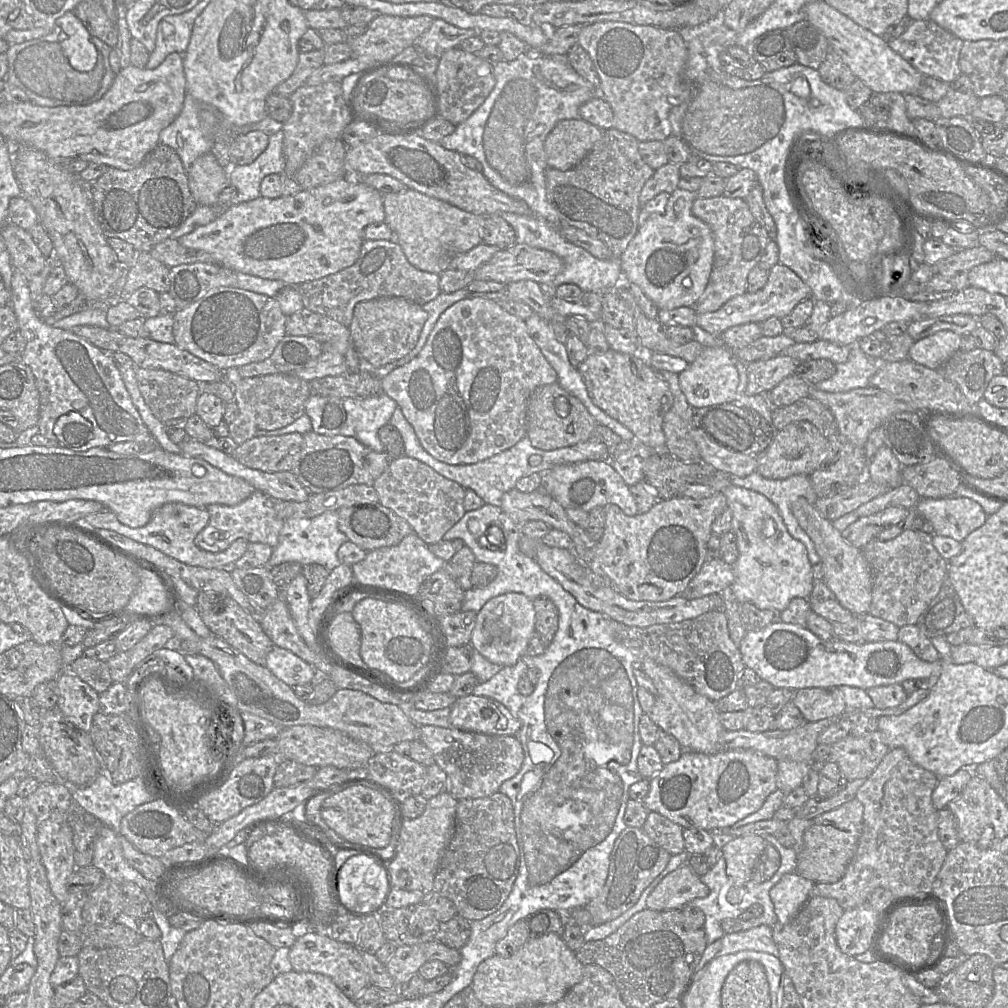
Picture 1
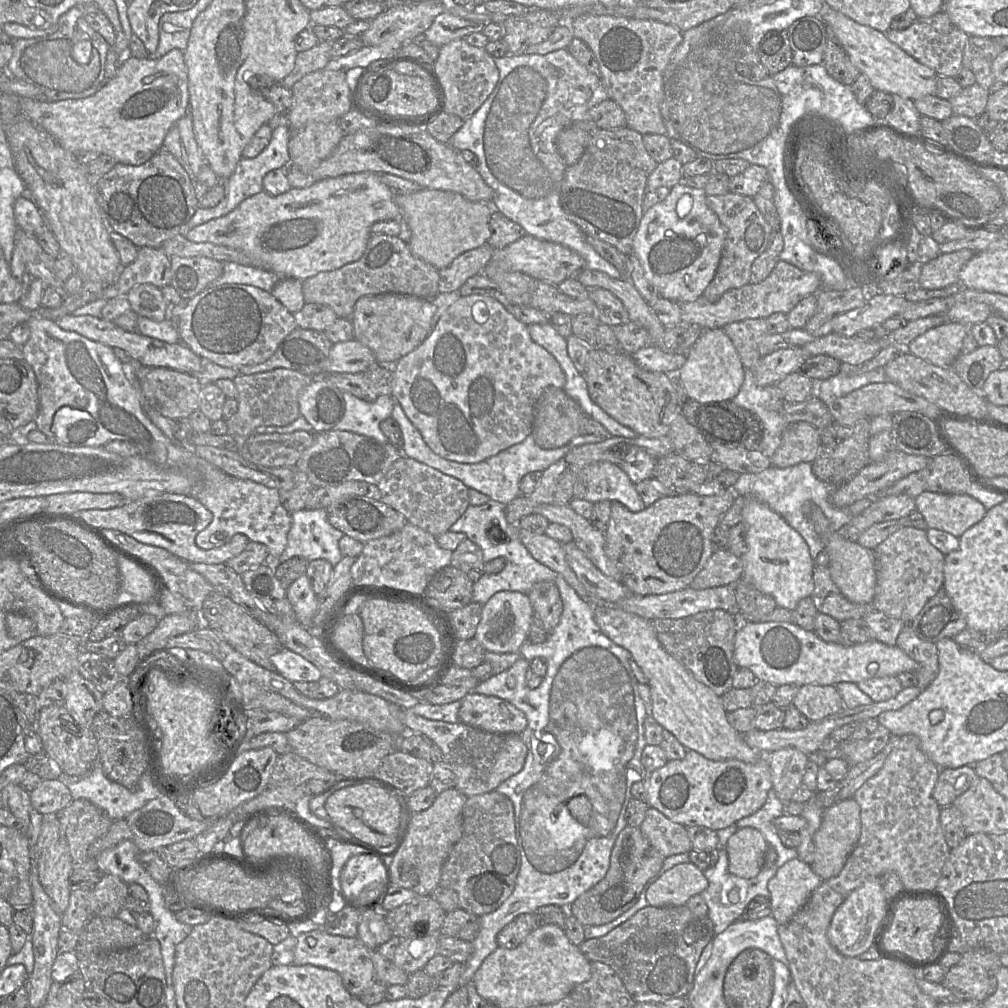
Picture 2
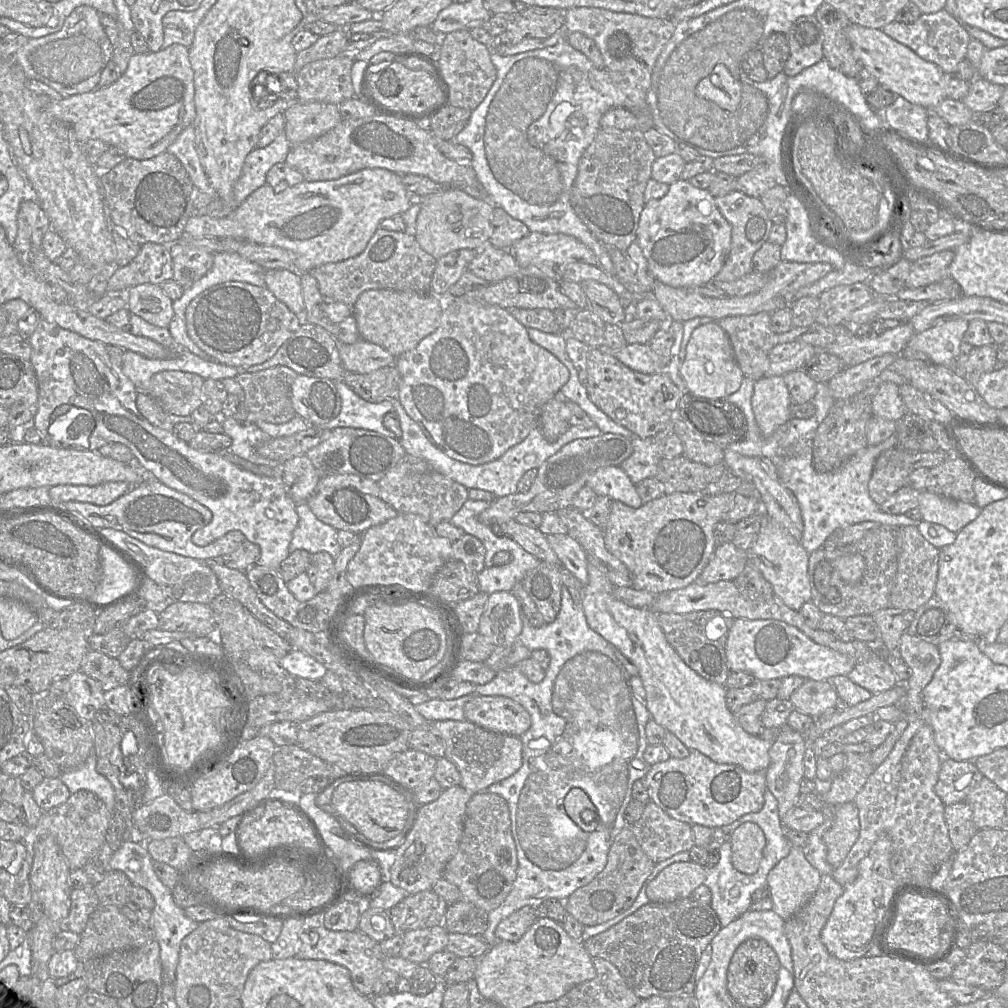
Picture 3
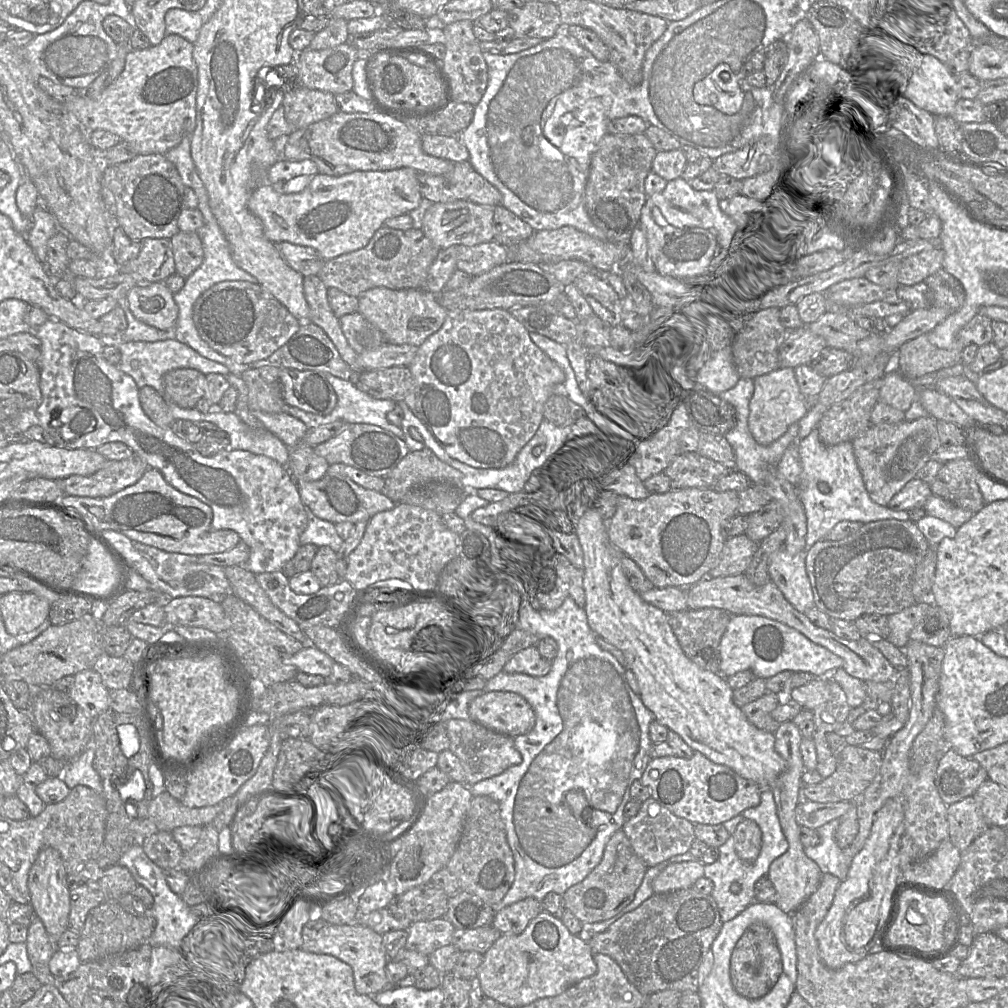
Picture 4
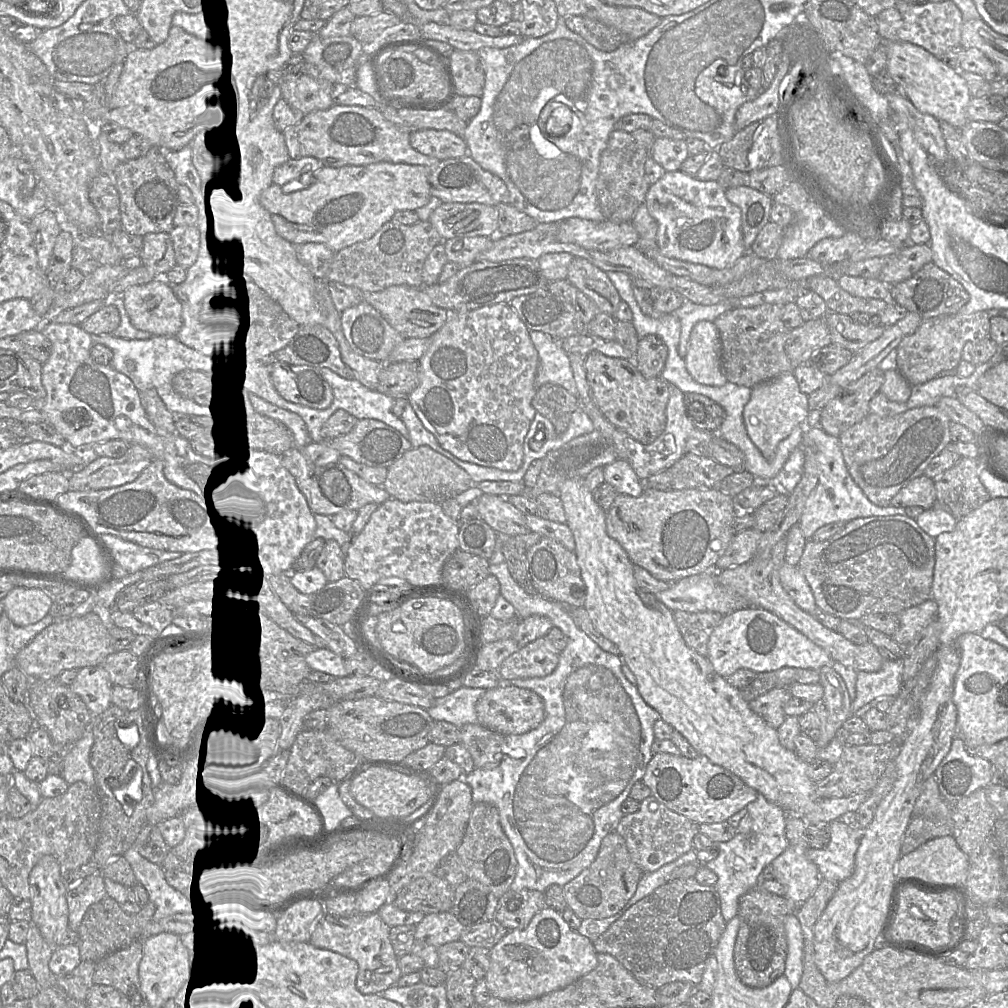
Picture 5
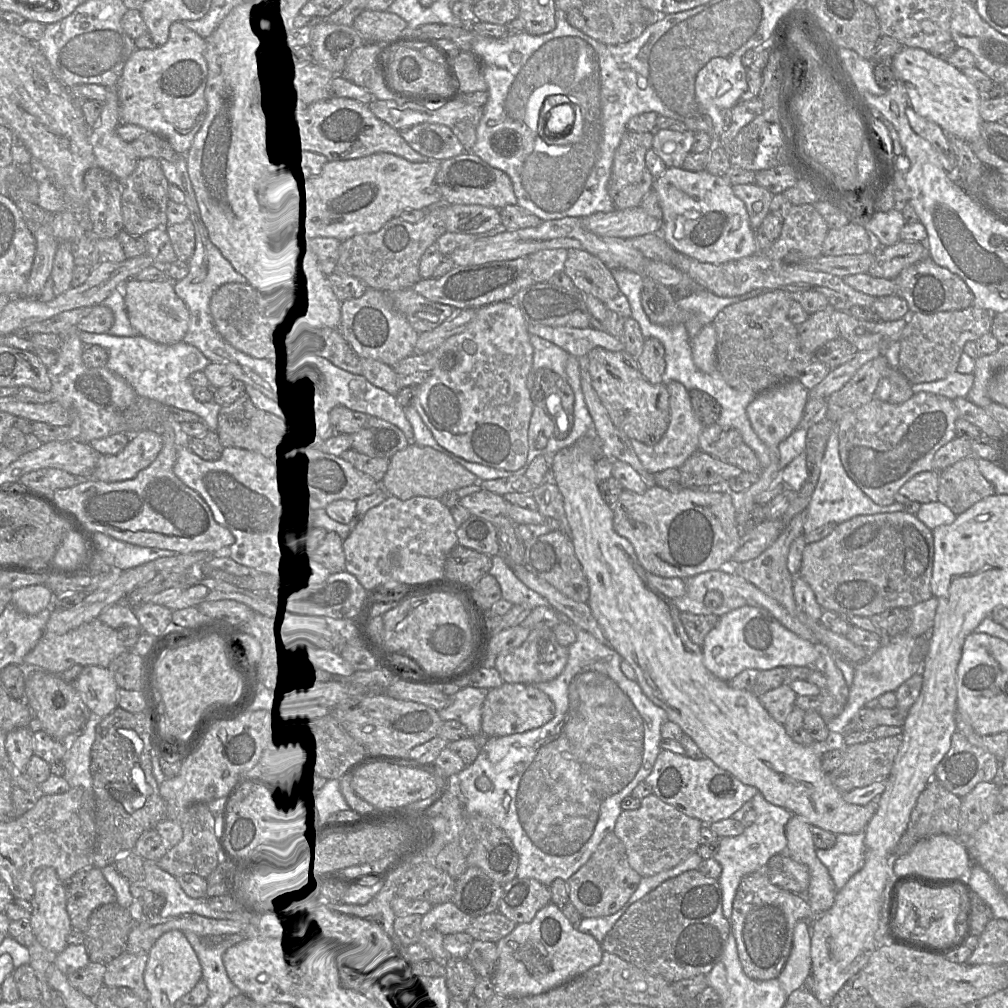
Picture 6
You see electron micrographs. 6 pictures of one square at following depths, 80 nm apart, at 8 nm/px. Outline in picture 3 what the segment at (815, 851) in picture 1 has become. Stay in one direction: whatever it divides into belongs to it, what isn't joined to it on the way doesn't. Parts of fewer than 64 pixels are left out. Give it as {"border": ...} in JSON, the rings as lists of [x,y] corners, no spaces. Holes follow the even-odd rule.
{"border":[[[853,802],[830,807],[833,823],[823,834],[827,861],[837,868],[846,858],[860,834],[859,810]]]}

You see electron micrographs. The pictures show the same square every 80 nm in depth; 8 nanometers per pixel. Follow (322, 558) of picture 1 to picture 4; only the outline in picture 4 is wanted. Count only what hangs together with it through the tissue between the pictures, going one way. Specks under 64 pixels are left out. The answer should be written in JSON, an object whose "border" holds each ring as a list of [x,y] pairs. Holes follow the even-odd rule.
{"border":[[[306,507],[306,514],[308,525],[300,536],[300,546],[306,544],[313,544],[318,548],[328,546],[337,552],[344,540],[337,534],[335,524],[318,518],[308,507]]]}

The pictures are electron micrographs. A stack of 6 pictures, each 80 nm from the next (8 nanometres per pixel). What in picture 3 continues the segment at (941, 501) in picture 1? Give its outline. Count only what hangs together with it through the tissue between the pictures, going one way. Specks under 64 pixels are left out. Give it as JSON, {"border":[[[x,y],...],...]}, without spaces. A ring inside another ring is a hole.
{"border":[[[927,490],[921,491],[918,508],[923,521],[940,524],[955,533],[975,520],[981,512],[976,504],[945,498]]]}

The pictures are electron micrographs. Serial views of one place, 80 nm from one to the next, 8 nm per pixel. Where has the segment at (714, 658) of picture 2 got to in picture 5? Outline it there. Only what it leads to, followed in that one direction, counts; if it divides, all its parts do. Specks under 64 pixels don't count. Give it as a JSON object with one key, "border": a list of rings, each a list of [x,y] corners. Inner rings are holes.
{"border":[[[673,611],[676,625],[686,645],[698,654],[707,657],[711,633],[720,624],[723,615],[717,612]]]}

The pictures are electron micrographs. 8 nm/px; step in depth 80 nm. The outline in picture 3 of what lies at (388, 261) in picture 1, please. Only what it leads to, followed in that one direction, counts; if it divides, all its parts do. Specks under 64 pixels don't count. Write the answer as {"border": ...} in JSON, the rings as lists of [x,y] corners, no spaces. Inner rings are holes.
{"border":[[[379,227],[362,253],[340,262],[318,266],[310,273],[317,280],[324,298],[331,298],[353,307],[360,294],[372,289],[431,292],[436,264],[437,260],[420,247],[415,235]]]}

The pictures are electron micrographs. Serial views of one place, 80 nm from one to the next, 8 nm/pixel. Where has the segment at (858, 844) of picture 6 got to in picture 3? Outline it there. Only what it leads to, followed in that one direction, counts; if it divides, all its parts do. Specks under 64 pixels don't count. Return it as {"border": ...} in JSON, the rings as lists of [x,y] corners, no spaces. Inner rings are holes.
{"border":[[[824,807],[824,822],[808,833],[808,843],[803,847],[803,854],[809,863],[821,874],[832,875],[834,867],[827,861],[827,847],[823,842],[823,834],[832,826],[833,817],[830,807]]]}

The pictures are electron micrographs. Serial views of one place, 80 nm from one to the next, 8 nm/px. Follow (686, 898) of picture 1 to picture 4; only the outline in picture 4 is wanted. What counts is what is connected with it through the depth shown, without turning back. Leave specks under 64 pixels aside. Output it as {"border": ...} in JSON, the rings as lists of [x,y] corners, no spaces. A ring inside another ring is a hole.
{"border":[[[699,860],[674,863],[667,866],[652,882],[654,894],[690,888],[704,876],[704,865]]]}

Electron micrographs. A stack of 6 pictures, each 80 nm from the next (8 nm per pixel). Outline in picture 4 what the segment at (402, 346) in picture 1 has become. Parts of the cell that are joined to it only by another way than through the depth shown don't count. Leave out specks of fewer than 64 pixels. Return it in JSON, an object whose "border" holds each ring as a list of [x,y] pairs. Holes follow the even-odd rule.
{"border":[[[376,287],[358,296],[357,310],[383,334],[386,343],[410,344],[419,347],[443,325],[448,311],[441,306],[437,295],[425,289],[390,289]]]}

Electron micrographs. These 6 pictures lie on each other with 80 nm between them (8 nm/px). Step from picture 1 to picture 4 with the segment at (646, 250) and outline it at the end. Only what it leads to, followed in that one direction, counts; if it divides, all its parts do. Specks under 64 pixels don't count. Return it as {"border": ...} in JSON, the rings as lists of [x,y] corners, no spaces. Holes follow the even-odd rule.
{"border":[[[683,177],[670,180],[663,191],[648,196],[640,222],[646,230],[650,256],[660,274],[689,277],[697,273],[721,272],[735,264],[738,222],[721,210],[714,189],[696,190]]]}

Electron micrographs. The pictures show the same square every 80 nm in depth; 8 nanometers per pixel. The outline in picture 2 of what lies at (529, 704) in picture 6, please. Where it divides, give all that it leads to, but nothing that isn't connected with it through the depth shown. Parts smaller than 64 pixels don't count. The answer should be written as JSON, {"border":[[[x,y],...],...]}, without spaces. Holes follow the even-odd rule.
{"border":[[[470,692],[460,701],[459,720],[471,727],[499,734],[521,734],[527,727],[525,714],[506,700]]]}

